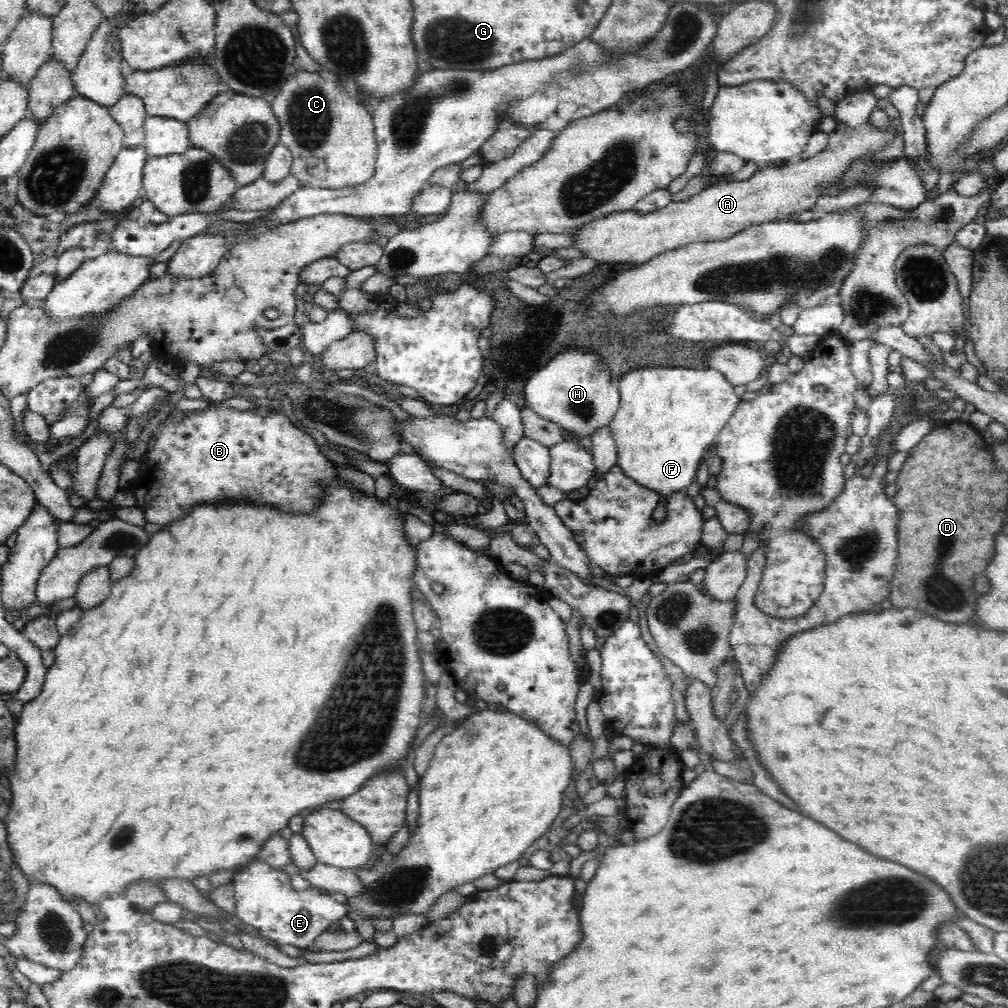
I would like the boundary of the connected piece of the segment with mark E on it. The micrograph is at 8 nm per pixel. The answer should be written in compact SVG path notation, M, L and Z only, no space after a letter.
M260 860L250 861L233 874L236 916L252 932L276 944L292 945L308 949L325 931L336 929L339 922L350 912L336 902L328 892L309 888L295 890L290 885L290 874Z

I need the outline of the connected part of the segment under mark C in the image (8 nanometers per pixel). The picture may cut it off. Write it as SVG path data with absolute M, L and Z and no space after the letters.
M297 70L270 100L280 125L279 142L292 151L291 173L304 185L340 188L365 183L375 170L377 140L371 110L320 74Z

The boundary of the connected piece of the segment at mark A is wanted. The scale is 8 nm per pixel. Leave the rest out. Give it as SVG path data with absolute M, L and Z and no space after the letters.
M892 122L887 129L874 127L870 123L864 123L852 127L840 126L830 133L827 146L816 155L796 161L796 164L784 163L784 168L775 166L761 167L748 180L730 181L729 183L716 183L695 194L686 201L672 201L668 206L654 210L654 212L636 212L627 210L628 214L612 214L612 218L604 218L604 222L596 222L596 226L588 226L588 230L575 230L576 234L568 234L574 237L573 247L583 253L584 257L590 257L596 262L607 263L632 263L635 266L652 260L660 254L668 251L682 249L684 246L696 243L712 242L712 240L724 240L746 230L748 227L758 225L768 220L782 220L782 216L798 216L798 212L810 210L814 202L826 194L822 194L822 186L836 184L838 180L844 180L844 172L852 166L854 160L858 160L864 154L878 152L886 146L886 142L894 140L898 124Z

